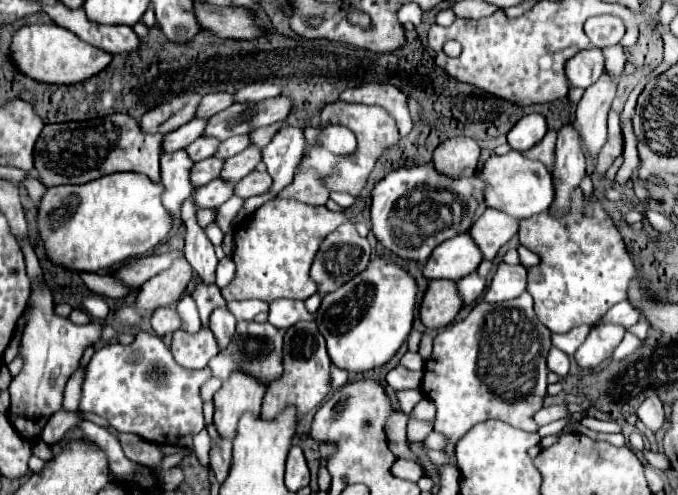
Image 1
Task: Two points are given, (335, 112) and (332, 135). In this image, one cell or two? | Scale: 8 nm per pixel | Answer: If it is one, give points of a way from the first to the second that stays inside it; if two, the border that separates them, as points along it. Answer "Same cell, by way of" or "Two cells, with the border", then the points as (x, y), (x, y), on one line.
Two cells, with the border (310, 152), (314, 147), (320, 146), (337, 156), (349, 155), (358, 146), (356, 135), (346, 126), (333, 124), (328, 125), (328, 127), (319, 128)

